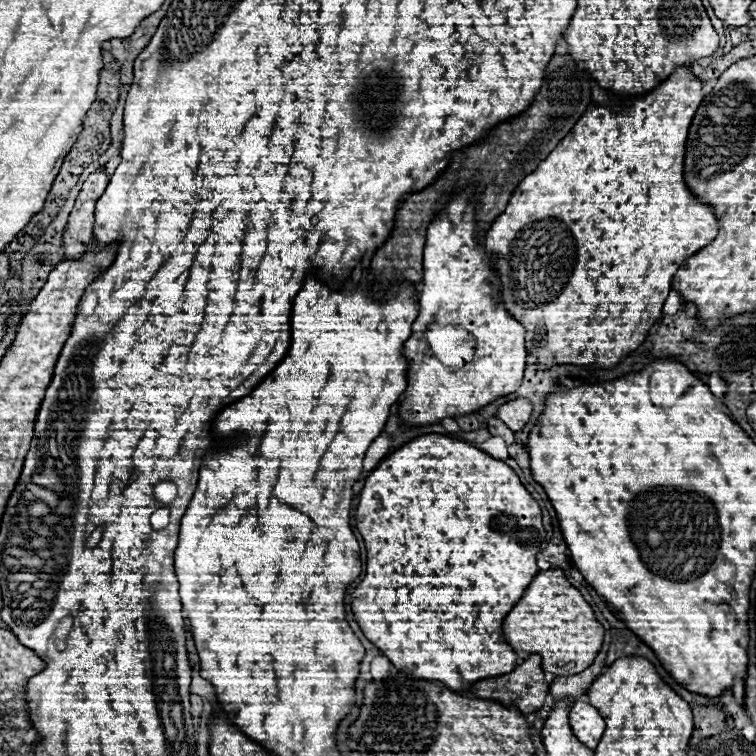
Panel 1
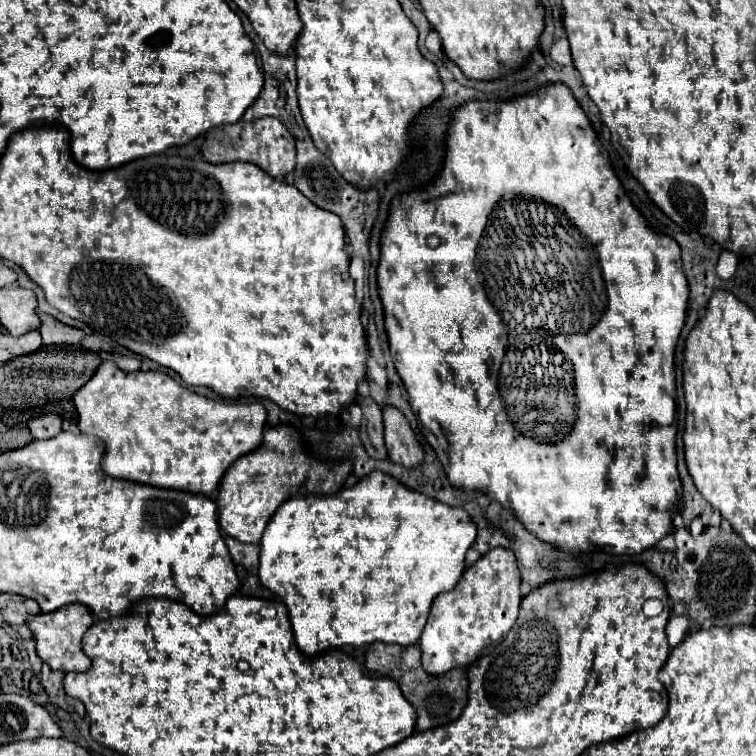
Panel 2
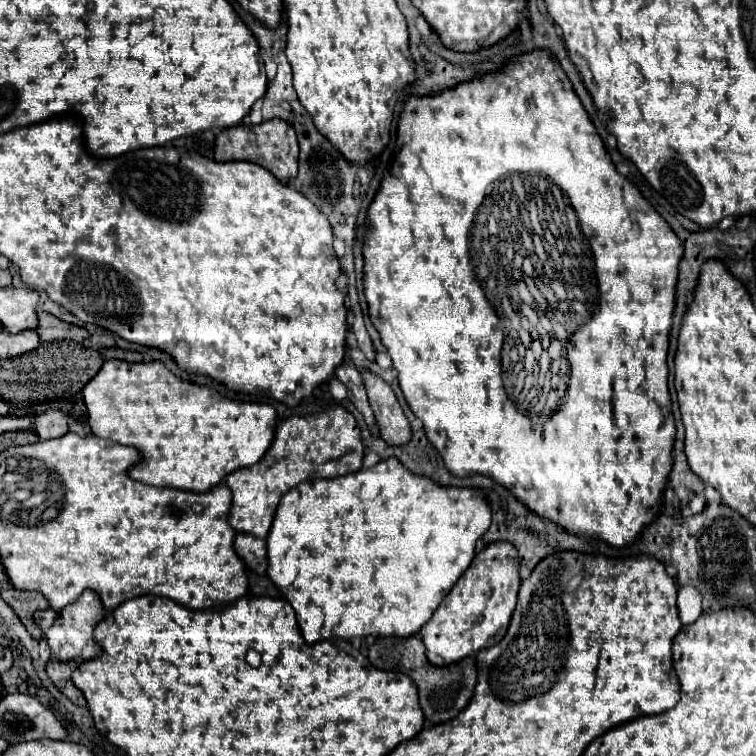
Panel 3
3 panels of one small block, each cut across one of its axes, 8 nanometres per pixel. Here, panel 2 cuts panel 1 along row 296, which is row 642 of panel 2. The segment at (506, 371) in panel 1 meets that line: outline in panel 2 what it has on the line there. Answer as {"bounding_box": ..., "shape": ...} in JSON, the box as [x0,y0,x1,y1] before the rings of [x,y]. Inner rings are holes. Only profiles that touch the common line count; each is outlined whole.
{"bounding_box":[420,548,520,676],"shape":[[[494,548],[464,570],[454,590],[438,594],[432,602],[428,622],[420,636],[422,666],[430,676],[472,664],[482,652],[510,632],[520,608],[520,570],[512,550]]]}

